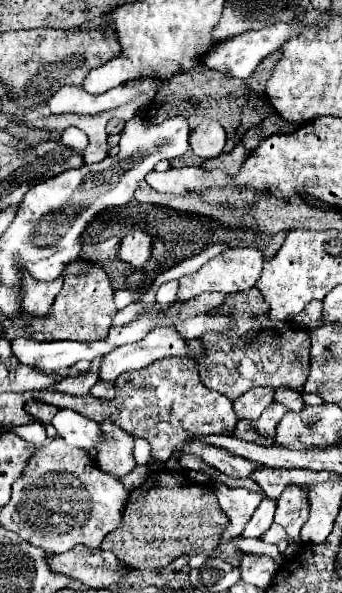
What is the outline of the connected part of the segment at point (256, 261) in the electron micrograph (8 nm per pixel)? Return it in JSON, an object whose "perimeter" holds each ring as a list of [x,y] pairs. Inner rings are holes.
{"perimeter":[[[229,248],[225,252],[221,252],[219,256],[215,256],[213,260],[209,260],[207,264],[201,266],[199,272],[183,276],[179,280],[179,292],[177,298],[179,300],[191,300],[195,296],[199,296],[201,292],[241,292],[241,290],[249,290],[255,286],[257,278],[261,276],[261,266],[263,266],[263,256],[257,248]]]}

